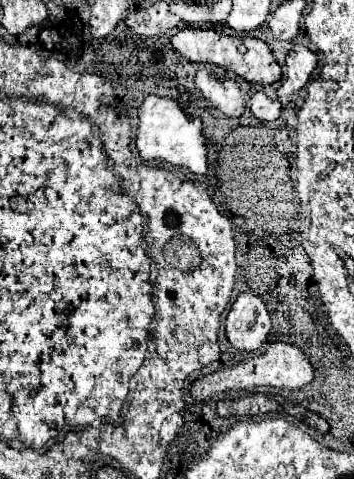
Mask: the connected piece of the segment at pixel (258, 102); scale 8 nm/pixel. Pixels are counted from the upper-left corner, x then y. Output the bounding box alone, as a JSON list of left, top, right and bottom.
[250,91,280,121]

